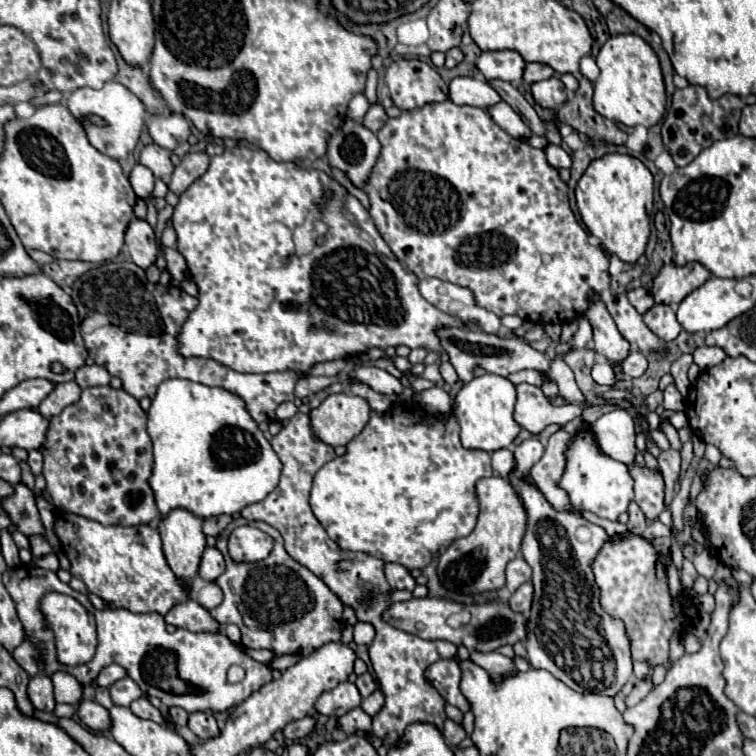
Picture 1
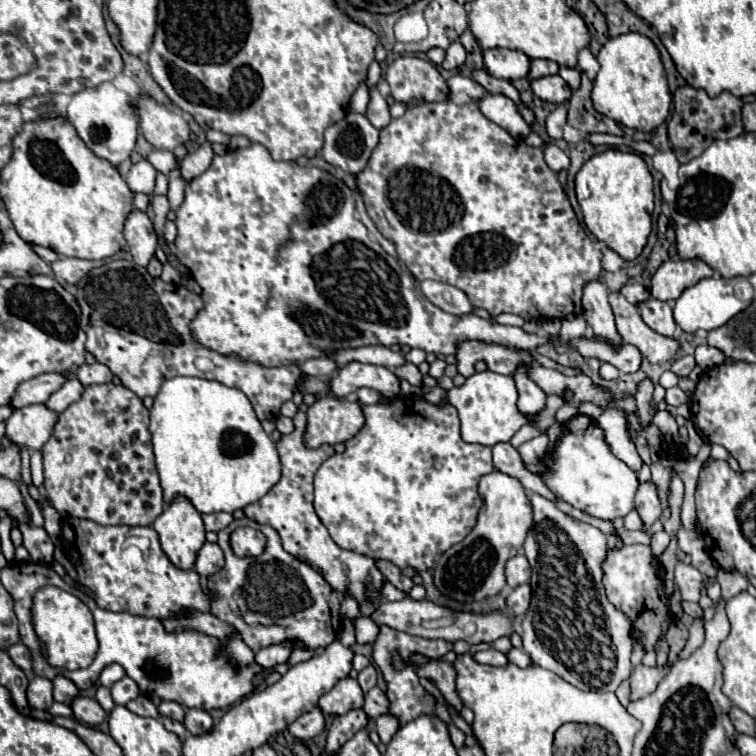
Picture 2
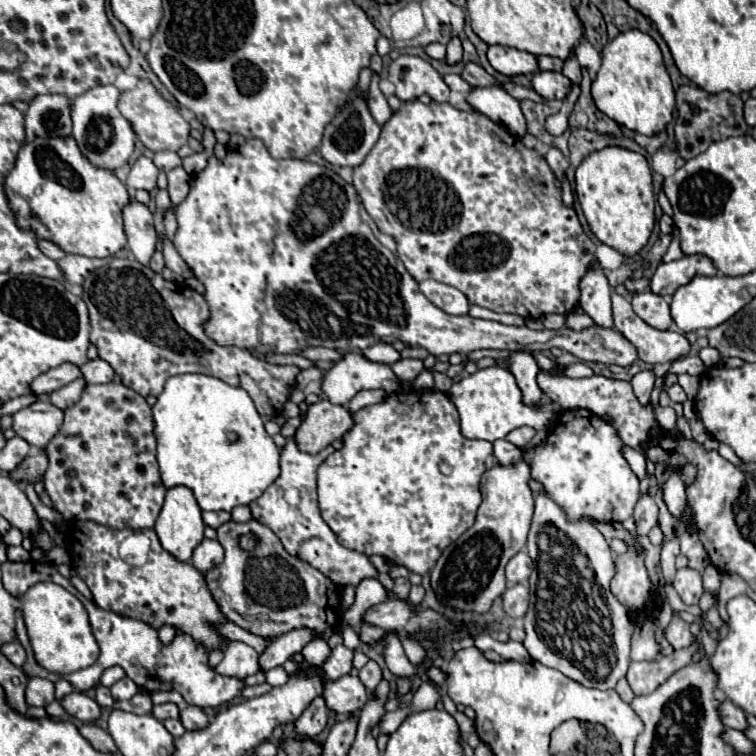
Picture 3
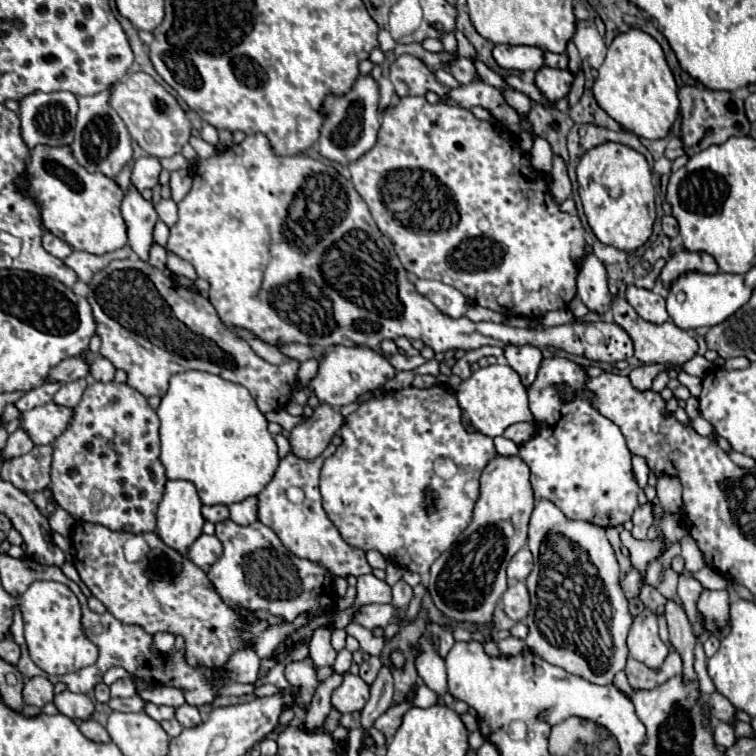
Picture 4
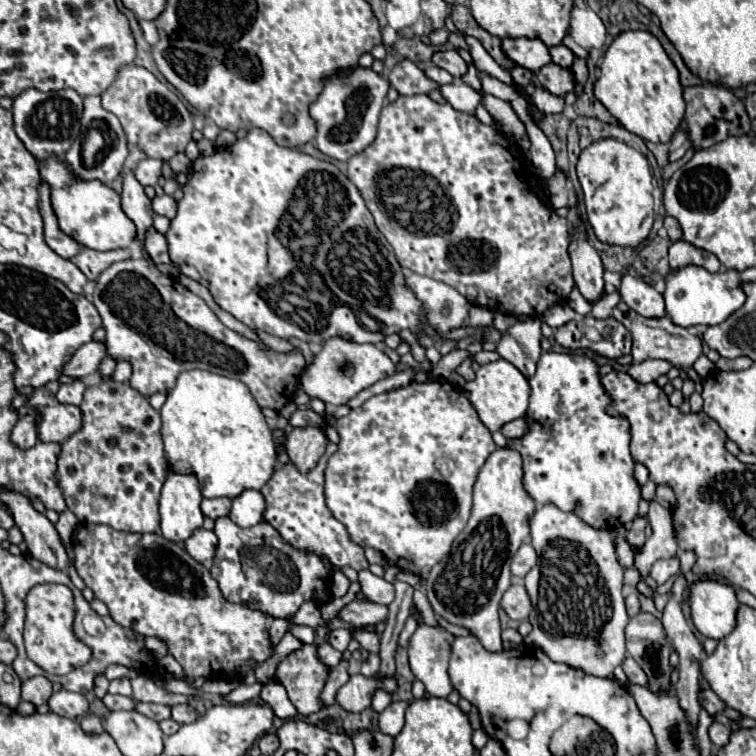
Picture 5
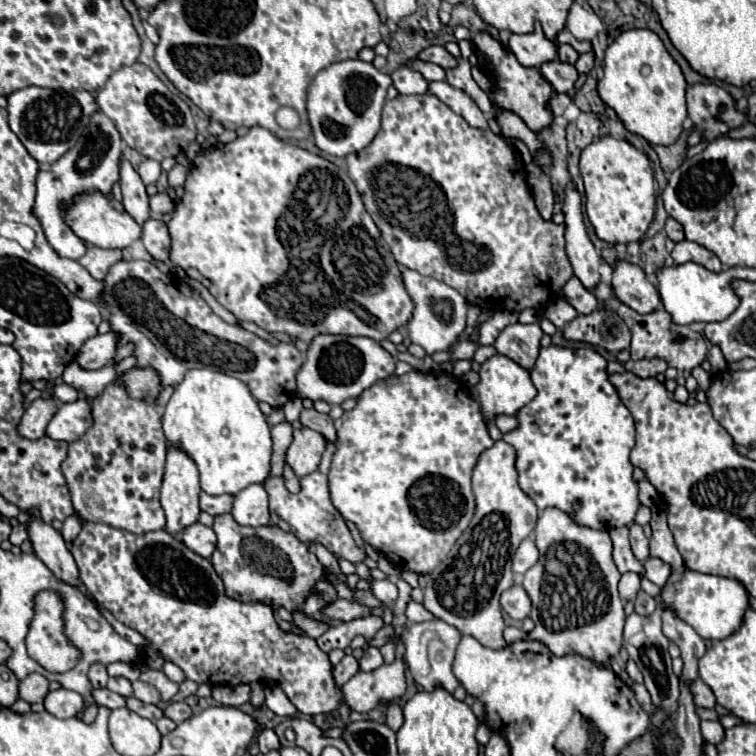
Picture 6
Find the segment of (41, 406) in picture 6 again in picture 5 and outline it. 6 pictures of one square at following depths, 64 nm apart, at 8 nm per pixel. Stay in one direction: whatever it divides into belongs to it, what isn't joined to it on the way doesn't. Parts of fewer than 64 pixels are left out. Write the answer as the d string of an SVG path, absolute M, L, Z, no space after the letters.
M32 410L30 414L26 414L24 418L18 420L18 424L12 430L12 442L20 448L32 448L38 442L38 412Z

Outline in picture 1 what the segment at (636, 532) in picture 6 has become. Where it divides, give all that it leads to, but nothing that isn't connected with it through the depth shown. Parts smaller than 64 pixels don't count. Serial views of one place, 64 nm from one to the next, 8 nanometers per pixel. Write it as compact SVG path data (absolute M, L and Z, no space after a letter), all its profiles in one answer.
M634 464L630 472L636 482L634 502L642 508L646 520L652 522L664 510L664 480L658 472L652 472L650 468L640 468L638 464Z

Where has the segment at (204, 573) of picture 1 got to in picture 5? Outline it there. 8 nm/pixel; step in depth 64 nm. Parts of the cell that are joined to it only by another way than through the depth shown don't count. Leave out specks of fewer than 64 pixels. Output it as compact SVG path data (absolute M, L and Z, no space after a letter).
M196 528L190 534L190 538L184 542L184 548L190 552L194 560L200 560L200 562L212 560L216 550L216 534L206 528Z

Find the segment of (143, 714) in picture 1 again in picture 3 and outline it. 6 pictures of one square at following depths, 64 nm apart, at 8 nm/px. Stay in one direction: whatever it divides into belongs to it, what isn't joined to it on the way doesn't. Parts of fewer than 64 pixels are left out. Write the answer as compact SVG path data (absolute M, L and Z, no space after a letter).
M138 692L134 698L130 700L116 700L114 702L114 710L124 710L124 712L134 712L134 714L150 714L152 712L152 704L150 704L150 696L146 692Z

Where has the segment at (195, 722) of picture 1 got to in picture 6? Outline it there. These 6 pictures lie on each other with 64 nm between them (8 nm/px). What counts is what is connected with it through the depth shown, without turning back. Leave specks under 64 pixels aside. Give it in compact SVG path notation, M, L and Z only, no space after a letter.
M170 702L170 704L166 704L164 714L166 714L168 718L172 718L176 724L180 724L180 722L184 722L188 716L192 716L192 710L190 710L190 706L188 706L186 702Z

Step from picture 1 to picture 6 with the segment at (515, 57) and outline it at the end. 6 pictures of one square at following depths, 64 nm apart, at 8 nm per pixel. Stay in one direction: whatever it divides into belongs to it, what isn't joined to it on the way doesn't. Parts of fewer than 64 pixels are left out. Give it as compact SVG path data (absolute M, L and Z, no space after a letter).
M540 28L530 34L512 34L508 40L508 48L512 48L520 64L534 68L540 68L544 62L558 58L556 42L548 40Z

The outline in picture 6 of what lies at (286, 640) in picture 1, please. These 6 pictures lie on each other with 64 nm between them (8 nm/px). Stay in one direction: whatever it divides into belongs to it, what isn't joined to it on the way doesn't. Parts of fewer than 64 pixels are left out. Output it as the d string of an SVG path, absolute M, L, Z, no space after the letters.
M220 514L216 516L212 530L218 536L212 564L232 598L264 600L264 604L270 604L274 610L284 606L292 612L292 608L300 608L304 604L300 600L300 592L310 594L316 580L326 576L312 548L278 526L240 526L232 514Z

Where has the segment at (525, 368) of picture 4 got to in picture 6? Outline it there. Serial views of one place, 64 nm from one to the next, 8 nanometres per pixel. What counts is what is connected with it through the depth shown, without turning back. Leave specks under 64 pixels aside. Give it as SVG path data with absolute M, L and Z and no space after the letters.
M512 324L506 326L494 346L498 354L504 354L512 360L516 360L522 368L532 370L532 364L536 362L536 352L540 352L540 338L542 338L542 328L538 324Z

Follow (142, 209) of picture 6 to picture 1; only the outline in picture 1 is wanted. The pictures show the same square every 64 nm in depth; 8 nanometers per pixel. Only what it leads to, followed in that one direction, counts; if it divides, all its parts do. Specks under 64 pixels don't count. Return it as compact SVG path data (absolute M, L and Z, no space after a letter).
M132 218L128 228L126 228L124 238L126 238L126 246L128 246L130 256L132 256L136 266L148 268L150 264L156 262L158 244L156 244L154 228L146 220Z

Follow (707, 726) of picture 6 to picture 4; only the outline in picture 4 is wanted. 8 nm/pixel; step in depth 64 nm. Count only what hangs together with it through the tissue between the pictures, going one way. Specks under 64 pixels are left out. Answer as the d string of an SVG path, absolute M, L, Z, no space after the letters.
M714 722L714 728L712 728L712 736L714 736L714 742L722 748L730 748L734 742L736 742L736 734L734 734L734 728L726 722Z

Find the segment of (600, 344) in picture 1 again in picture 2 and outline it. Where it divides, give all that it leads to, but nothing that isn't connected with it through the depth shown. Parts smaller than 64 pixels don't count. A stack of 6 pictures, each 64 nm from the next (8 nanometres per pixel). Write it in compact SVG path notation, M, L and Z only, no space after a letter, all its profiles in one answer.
M602 280L586 282L584 296L582 296L584 318L592 326L594 334L608 340L610 344L620 344L620 334L616 332L614 314L608 302L608 288Z

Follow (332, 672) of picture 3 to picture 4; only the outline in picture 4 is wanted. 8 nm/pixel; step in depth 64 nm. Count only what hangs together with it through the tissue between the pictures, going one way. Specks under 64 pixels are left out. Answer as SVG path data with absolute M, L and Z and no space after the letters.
M346 648L344 650L340 650L338 652L338 658L336 658L336 664L334 664L334 672L340 672L340 674L344 674L344 672L348 672L348 668L350 668L350 664L352 664L352 653L348 652Z

